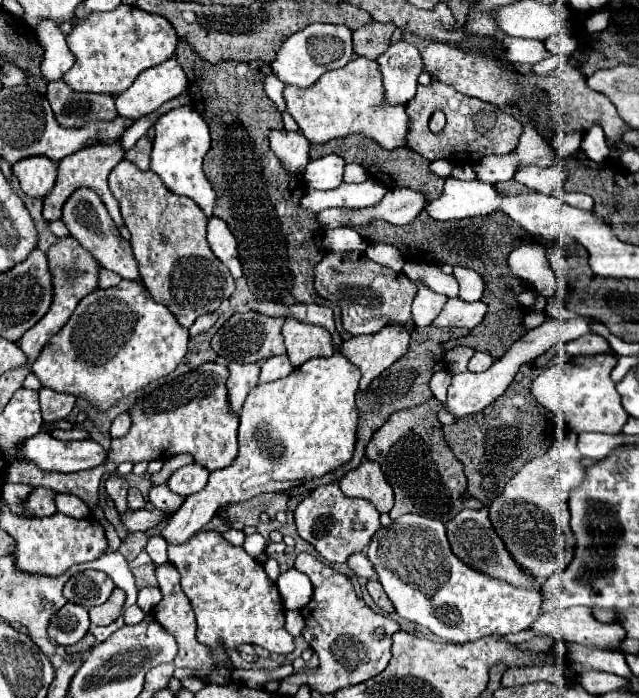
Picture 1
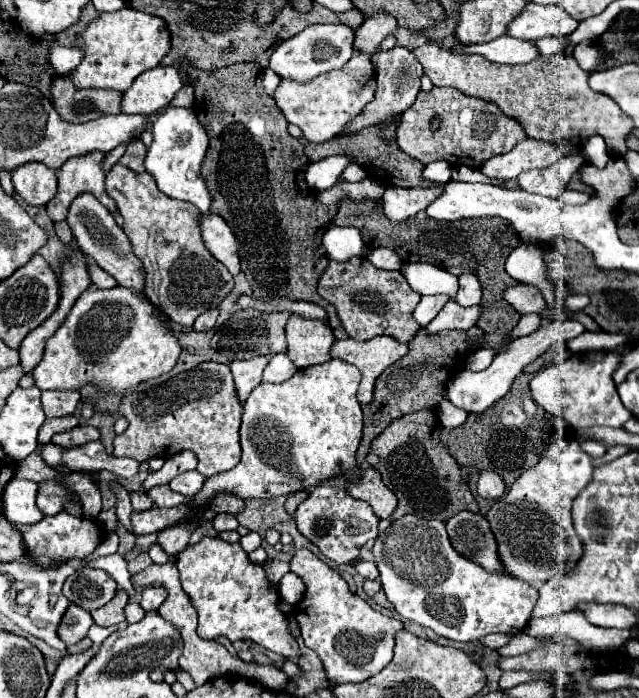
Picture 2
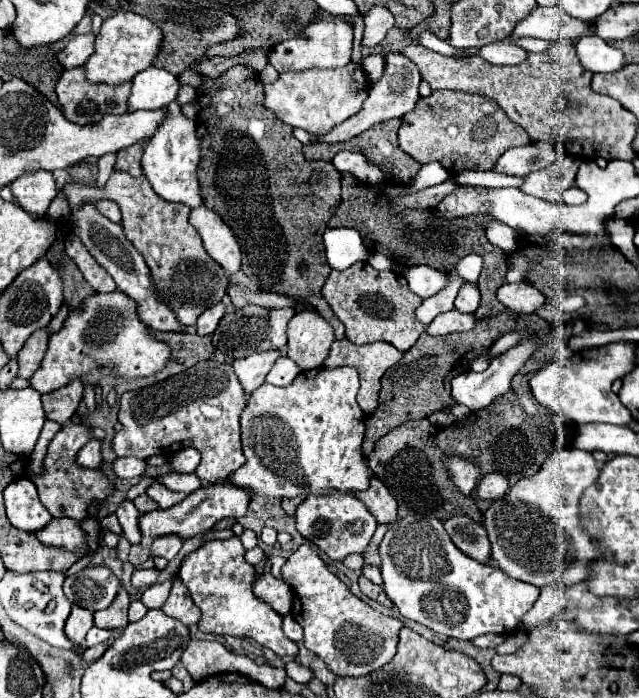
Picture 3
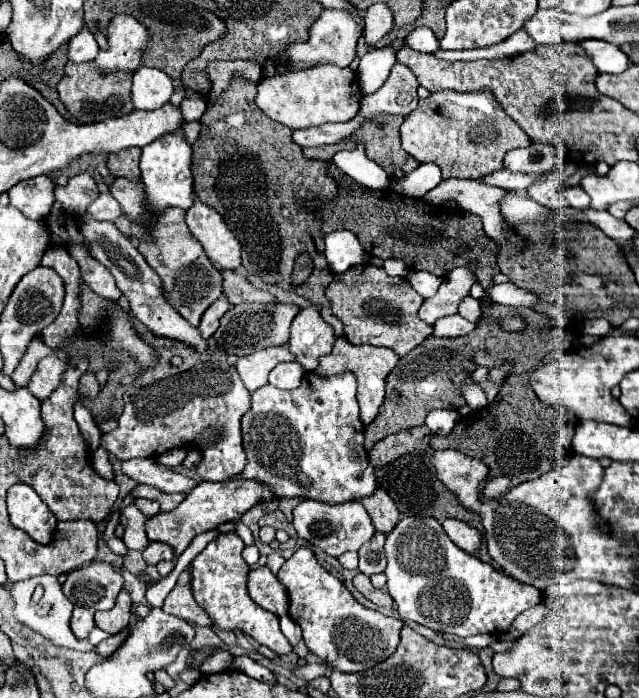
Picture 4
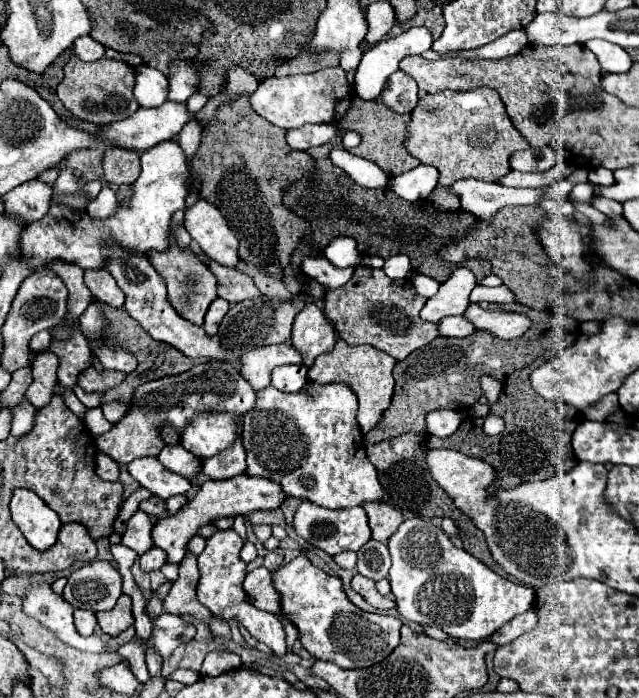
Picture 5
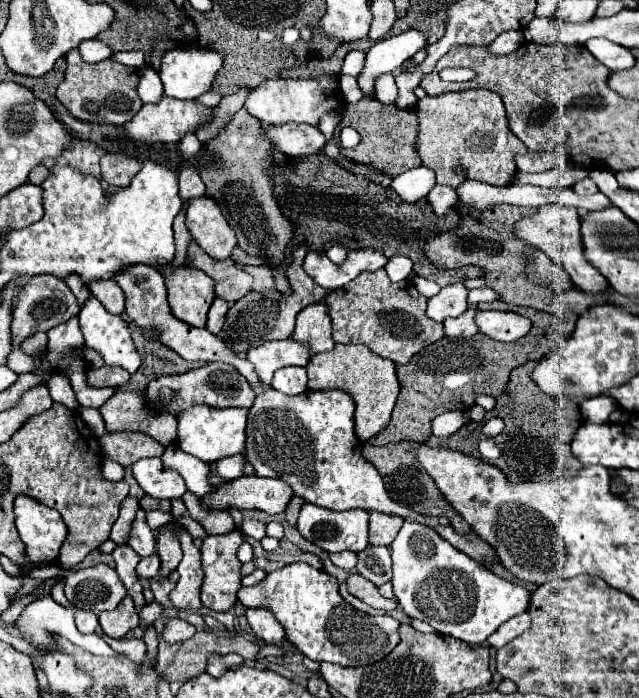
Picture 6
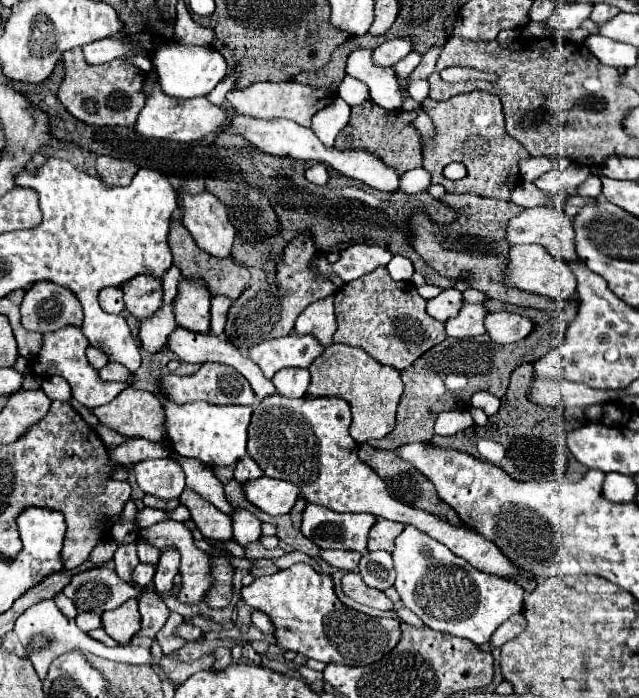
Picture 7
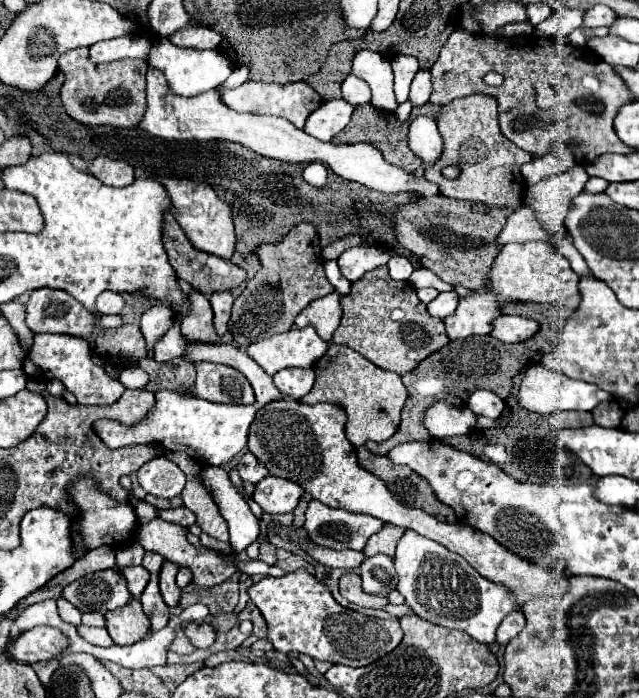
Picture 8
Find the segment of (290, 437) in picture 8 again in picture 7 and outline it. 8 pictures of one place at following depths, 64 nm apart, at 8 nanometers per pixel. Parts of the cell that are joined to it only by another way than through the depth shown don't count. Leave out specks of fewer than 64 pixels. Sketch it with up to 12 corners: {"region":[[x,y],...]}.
{"region":[[270,394],[248,454],[312,504],[412,524],[482,572],[520,574],[472,528],[394,500],[344,398]]}

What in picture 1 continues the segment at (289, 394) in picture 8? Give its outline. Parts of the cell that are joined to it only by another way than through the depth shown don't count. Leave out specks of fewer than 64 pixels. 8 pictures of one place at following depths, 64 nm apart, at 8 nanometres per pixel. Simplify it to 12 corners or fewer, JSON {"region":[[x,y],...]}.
{"region":[[274,356],[262,364],[258,382],[280,380],[294,366],[288,356]]}

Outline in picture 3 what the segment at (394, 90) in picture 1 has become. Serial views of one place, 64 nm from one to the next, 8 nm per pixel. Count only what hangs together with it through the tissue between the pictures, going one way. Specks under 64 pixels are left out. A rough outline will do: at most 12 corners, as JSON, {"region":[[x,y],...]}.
{"region":[[400,52],[386,54],[362,110],[320,142],[354,138],[416,106],[422,79]]}

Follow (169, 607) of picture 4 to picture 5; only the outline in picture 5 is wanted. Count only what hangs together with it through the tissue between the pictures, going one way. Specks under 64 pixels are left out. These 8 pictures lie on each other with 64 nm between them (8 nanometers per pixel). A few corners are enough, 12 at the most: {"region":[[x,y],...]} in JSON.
{"region":[[196,556],[180,562],[180,576],[164,598],[168,614],[208,624],[212,614],[198,602]]}

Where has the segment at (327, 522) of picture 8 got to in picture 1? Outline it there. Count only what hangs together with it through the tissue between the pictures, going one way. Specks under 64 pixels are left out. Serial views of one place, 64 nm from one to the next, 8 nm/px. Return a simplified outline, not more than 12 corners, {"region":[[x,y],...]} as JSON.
{"region":[[338,484],[318,486],[294,520],[328,562],[362,552],[380,512]]}

